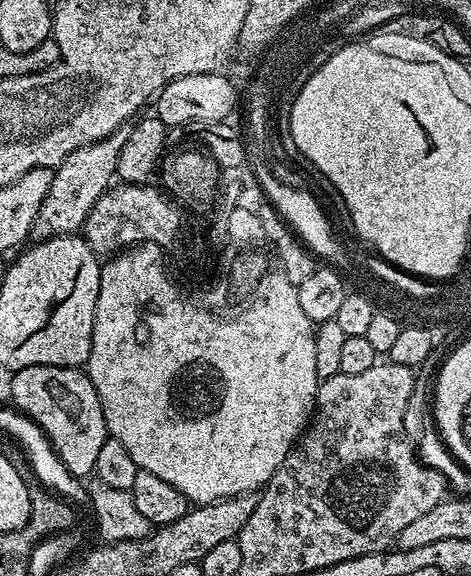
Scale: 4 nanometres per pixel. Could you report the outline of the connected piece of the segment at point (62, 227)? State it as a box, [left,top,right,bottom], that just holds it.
[31,128,127,242]

